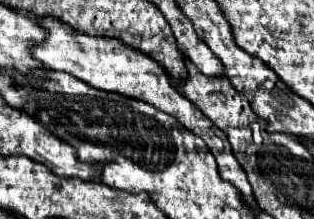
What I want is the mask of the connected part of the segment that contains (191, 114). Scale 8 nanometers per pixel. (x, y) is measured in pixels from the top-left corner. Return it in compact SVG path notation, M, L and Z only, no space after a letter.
M52 17L42 19L40 25L46 31L46 39L42 45L36 45L32 49L32 55L38 61L42 61L52 71L70 73L94 89L126 95L130 99L150 103L158 111L174 115L188 131L202 137L202 141L208 145L210 153L218 161L218 173L222 175L222 179L226 179L228 183L234 183L234 187L238 187L238 191L242 191L242 195L246 195L246 203L254 203L254 195L250 191L250 183L246 179L246 173L242 171L240 163L232 155L232 149L230 149L226 135L208 117L204 117L202 111L194 103L190 103L180 91L176 91L170 85L166 71L158 63L154 63L154 59L148 59L148 55L142 55L140 51L126 47L118 39L78 35L78 31L74 31L72 27L66 27L66 23L60 23L58 19L52 19Z

